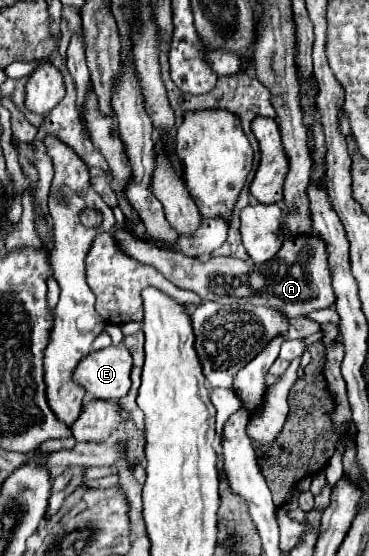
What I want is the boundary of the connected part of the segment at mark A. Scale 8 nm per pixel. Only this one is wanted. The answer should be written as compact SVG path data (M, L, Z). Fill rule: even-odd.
M120 228L114 238L118 240L118 246L132 258L144 262L144 264L152 264L158 272L162 272L170 282L174 282L178 288L184 288L184 290L192 290L196 292L202 300L214 300L214 302L220 302L224 300L224 304L234 304L234 302L240 302L242 298L250 304L256 304L256 306L268 306L268 308L280 308L282 312L286 312L290 318L296 318L296 316L304 316L312 310L318 310L318 308L328 308L336 302L336 296L334 296L334 290L332 290L332 274L330 274L330 268L328 268L328 254L326 254L326 244L324 240L316 234L316 236L300 236L300 238L294 238L294 240L284 240L282 248L278 250L278 254L268 260L266 264L258 266L254 262L244 262L244 260L236 260L236 258L210 258L210 256L200 256L200 258L190 258L190 256L184 256L180 252L170 252L170 250L162 250L150 242L146 242L142 236L136 236L132 234L130 230L126 228Z

